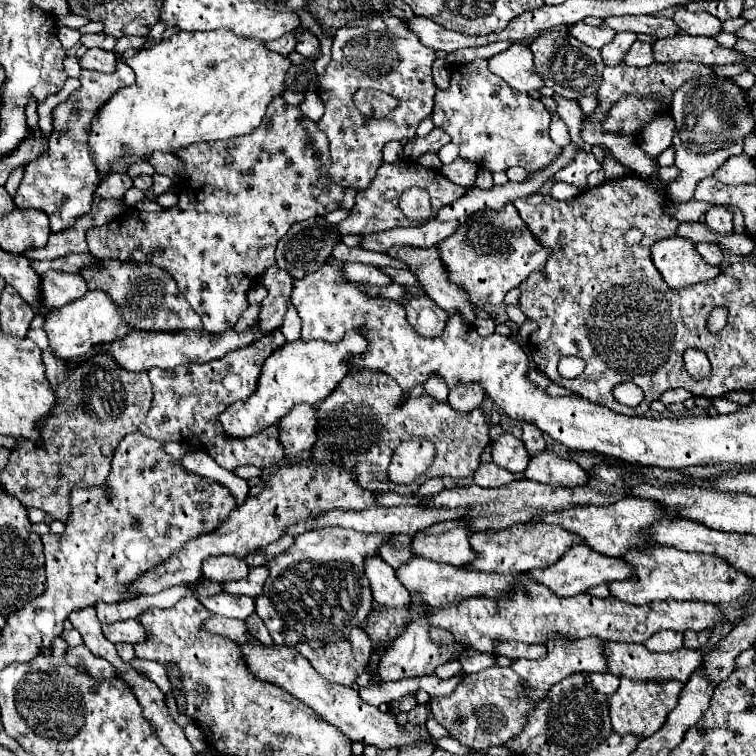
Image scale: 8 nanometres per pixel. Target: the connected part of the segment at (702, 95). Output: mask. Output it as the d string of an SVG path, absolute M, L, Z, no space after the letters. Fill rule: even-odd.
M714 76L690 80L676 90L670 112L676 122L672 146L676 150L676 168L680 170L680 174L674 182L668 184L666 196L670 198L670 202L682 204L694 200L696 184L702 178L712 176L718 170L718 166L722 166L730 156L742 152L744 136L754 132L752 108L750 102L746 102L744 98L746 90L740 92L740 86L736 86L732 80L728 78L716 80ZM722 122L728 130L720 130Z

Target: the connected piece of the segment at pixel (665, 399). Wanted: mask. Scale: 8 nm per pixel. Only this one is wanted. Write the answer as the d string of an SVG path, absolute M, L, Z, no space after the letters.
M676 388L676 390L662 392L662 396L660 396L660 402L668 406L668 404L674 404L674 402L684 402L686 398L690 398L690 394L688 394L686 390L680 390L680 388Z

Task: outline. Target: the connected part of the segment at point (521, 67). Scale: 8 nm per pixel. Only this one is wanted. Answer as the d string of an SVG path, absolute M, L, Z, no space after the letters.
M514 42L508 50L488 58L488 68L520 92L536 92L544 86L542 78L534 72L530 48L520 42Z

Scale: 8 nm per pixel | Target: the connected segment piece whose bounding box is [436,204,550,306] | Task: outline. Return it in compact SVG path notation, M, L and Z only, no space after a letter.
M506 204L500 212L476 212L466 226L456 228L456 232L436 244L436 248L448 280L464 288L476 306L500 304L510 288L520 286L528 274L544 268L550 256L550 250L534 240L514 204Z

